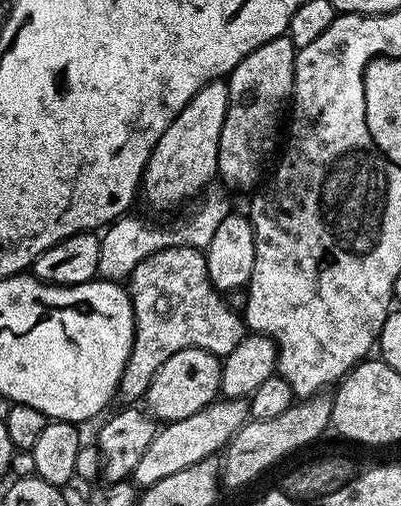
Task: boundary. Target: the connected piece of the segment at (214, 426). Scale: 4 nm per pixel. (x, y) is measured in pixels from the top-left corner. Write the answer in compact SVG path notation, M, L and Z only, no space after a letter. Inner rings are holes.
M220 397L210 405L198 409L198 413L182 417L182 421L164 423L157 430L154 441L150 441L150 445L146 447L146 453L142 453L138 465L134 465L131 481L143 489L162 481L162 477L170 477L198 461L213 458L217 453L223 452L228 442L236 436L238 429L244 427L249 418L248 399Z

